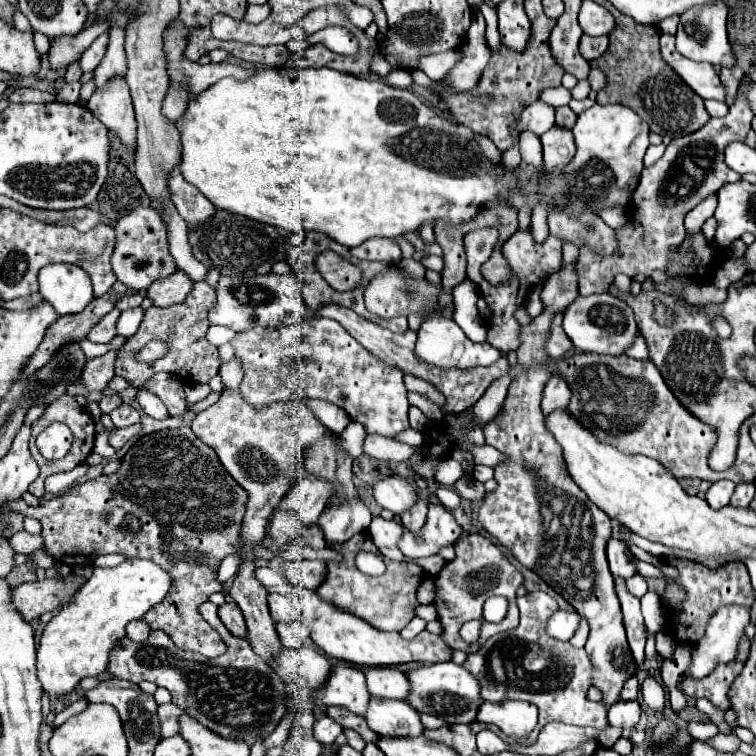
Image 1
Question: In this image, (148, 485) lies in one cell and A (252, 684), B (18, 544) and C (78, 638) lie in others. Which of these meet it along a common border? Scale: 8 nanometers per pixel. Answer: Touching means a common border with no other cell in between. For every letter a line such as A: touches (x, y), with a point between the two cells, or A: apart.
A: touches (195, 651)
B: touches (43, 540)
C: touches (161, 568)

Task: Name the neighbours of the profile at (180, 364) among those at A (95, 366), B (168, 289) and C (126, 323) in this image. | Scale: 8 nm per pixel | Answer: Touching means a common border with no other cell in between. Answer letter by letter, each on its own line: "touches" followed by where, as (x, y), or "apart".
A: touches (114, 363)
B: touches (179, 303)
C: touches (138, 326)

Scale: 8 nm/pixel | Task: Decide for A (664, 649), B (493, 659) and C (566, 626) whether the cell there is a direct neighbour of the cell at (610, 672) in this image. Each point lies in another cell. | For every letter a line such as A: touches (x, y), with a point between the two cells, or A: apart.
A: apart
B: touches (591, 664)
C: touches (579, 615)

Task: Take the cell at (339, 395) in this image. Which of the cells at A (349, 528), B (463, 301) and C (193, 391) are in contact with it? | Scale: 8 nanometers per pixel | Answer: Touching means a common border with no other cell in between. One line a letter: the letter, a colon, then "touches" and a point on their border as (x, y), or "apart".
A: apart
B: apart
C: apart

